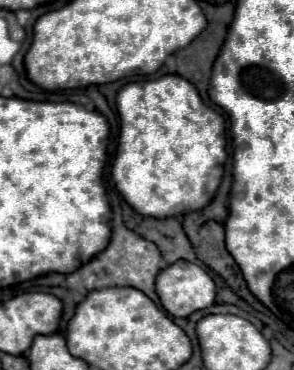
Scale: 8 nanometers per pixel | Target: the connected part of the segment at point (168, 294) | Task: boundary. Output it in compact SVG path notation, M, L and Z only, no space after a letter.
M178 260L156 278L156 294L164 310L172 316L190 316L214 304L214 280L198 264Z

